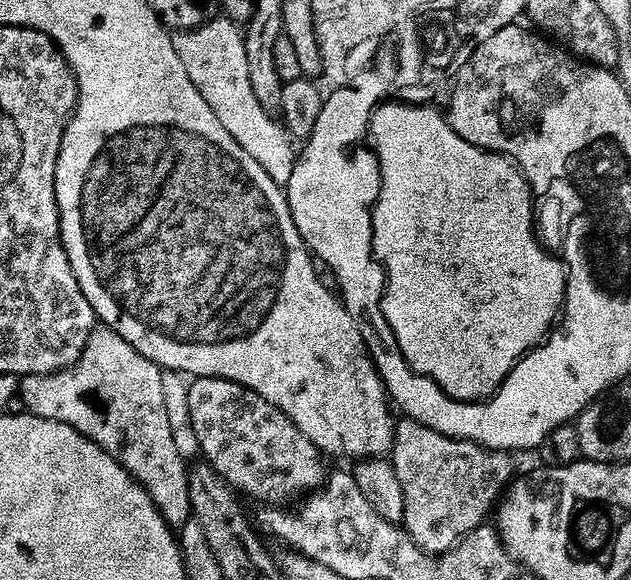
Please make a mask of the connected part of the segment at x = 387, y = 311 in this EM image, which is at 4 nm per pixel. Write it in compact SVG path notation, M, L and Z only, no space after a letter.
M395 109L378 121L379 139L385 148L377 152L377 160L381 163L381 196L373 208L373 253L385 268L385 296L381 308L387 325L399 341L403 357L413 366L413 370L437 382L451 401L479 405L485 393L493 391L501 383L507 383L523 359L527 361L535 353L543 351L567 323L567 319L553 315L561 299L563 283L567 281L569 259L563 245L563 227L567 219L561 219L559 215L559 219L553 223L549 221L549 215L543 217L541 211L549 211L551 201L533 201L533 185L525 175L515 175L499 159L481 155L477 149L469 149L469 143L461 141L459 135L435 125L433 119L423 118L408 110Z

